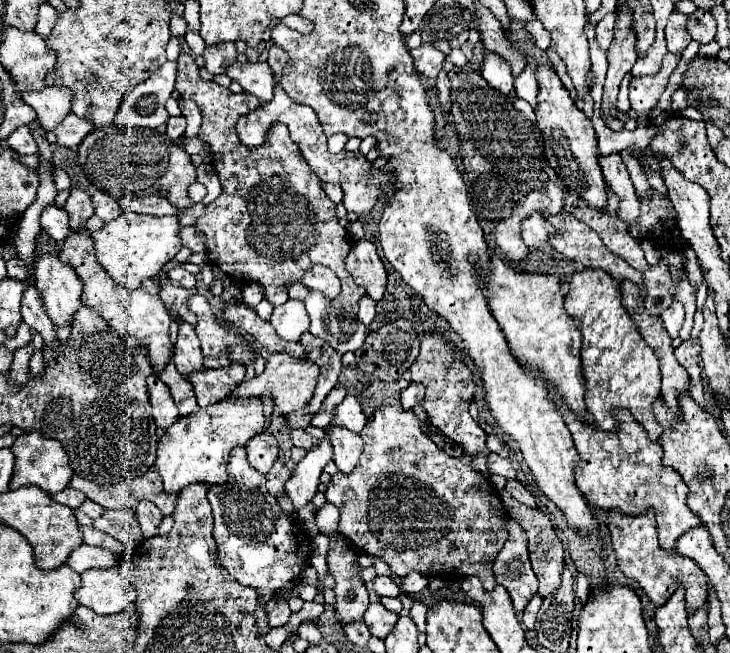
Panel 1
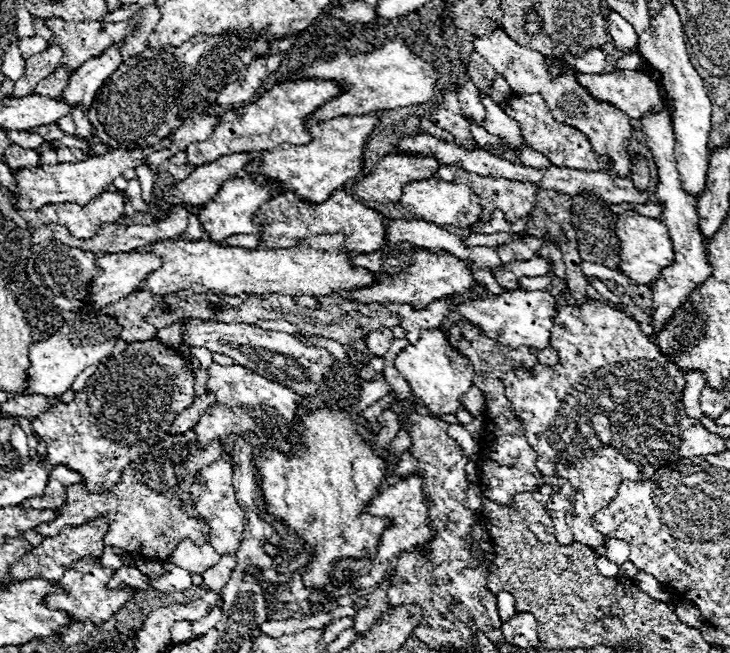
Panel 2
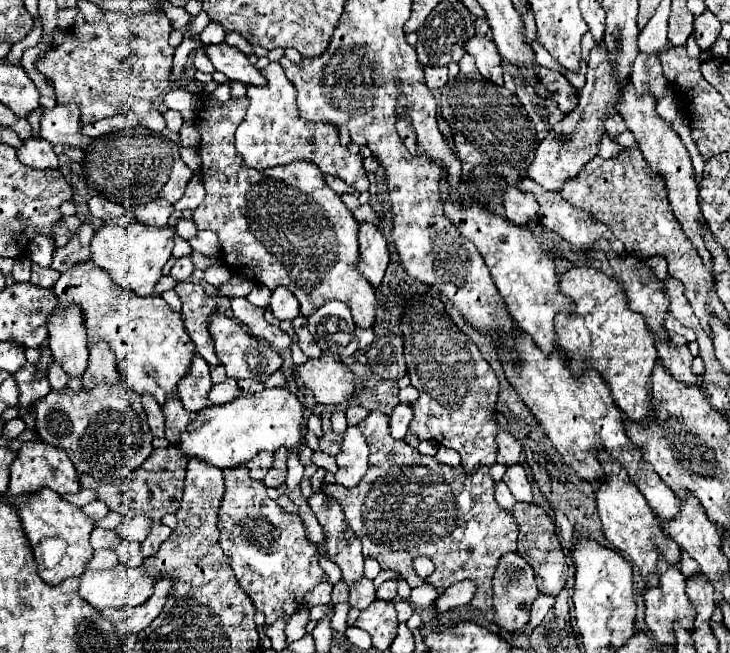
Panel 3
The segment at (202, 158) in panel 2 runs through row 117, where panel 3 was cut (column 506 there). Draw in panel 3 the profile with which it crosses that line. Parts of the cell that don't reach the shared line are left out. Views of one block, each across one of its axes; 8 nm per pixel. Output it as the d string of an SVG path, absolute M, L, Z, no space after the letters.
M446 202L446 208L450 210L450 220L456 224L456 228L460 230L460 234L464 234L466 238L470 238L474 242L474 246L478 248L478 252L482 254L490 274L492 274L492 280L508 308L508 314L516 320L516 324L532 336L532 340L536 342L536 346L546 352L546 354L552 354L556 352L556 330L554 330L554 318L564 312L564 314L574 314L576 312L576 304L560 290L558 286L558 276L556 276L556 270L554 270L554 260L540 248L540 244L532 238L532 234L528 232L528 228L524 226L516 226L508 220L504 220L502 216L496 216L496 214L490 214L482 208L472 208L472 206L464 206L464 208L456 208L452 202Z

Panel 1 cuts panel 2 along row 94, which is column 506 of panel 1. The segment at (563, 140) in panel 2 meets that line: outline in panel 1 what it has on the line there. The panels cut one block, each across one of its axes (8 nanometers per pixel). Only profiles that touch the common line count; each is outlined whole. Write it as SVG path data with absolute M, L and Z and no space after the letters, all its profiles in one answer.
M410 384L406 390L402 390L402 408L394 408L394 406L380 406L372 420L364 426L362 430L362 436L364 436L364 452L360 456L360 462L358 466L354 468L352 474L334 474L330 484L328 484L328 496L326 500L334 506L338 506L340 510L340 534L344 534L346 538L350 538L354 542L354 546L360 550L360 552L366 552L366 554L372 554L380 560L384 560L392 572L396 576L408 576L412 570L424 574L424 576L438 576L438 578L444 578L444 580L462 580L466 576L476 576L480 578L480 582L484 584L486 590L494 590L496 586L496 580L494 580L494 574L490 570L490 560L496 558L496 554L500 552L500 548L504 546L504 542L508 540L508 528L506 528L506 510L502 508L502 502L498 498L498 492L494 496L494 488L490 486L490 478L476 472L472 468L472 460L462 456L462 458L452 458L448 456L444 450L440 450L422 430L420 430L420 424L418 424L418 418L414 412L404 412L404 410L412 410L416 404L420 404L424 398L424 386L418 386L418 384Z

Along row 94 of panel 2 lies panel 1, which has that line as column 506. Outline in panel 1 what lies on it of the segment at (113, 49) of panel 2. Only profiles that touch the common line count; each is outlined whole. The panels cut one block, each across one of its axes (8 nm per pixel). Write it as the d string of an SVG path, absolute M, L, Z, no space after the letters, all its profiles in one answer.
M486 52L484 66L482 66L482 76L498 92L502 92L506 96L516 96L514 86L512 86L510 64L502 56L498 56L494 52Z

